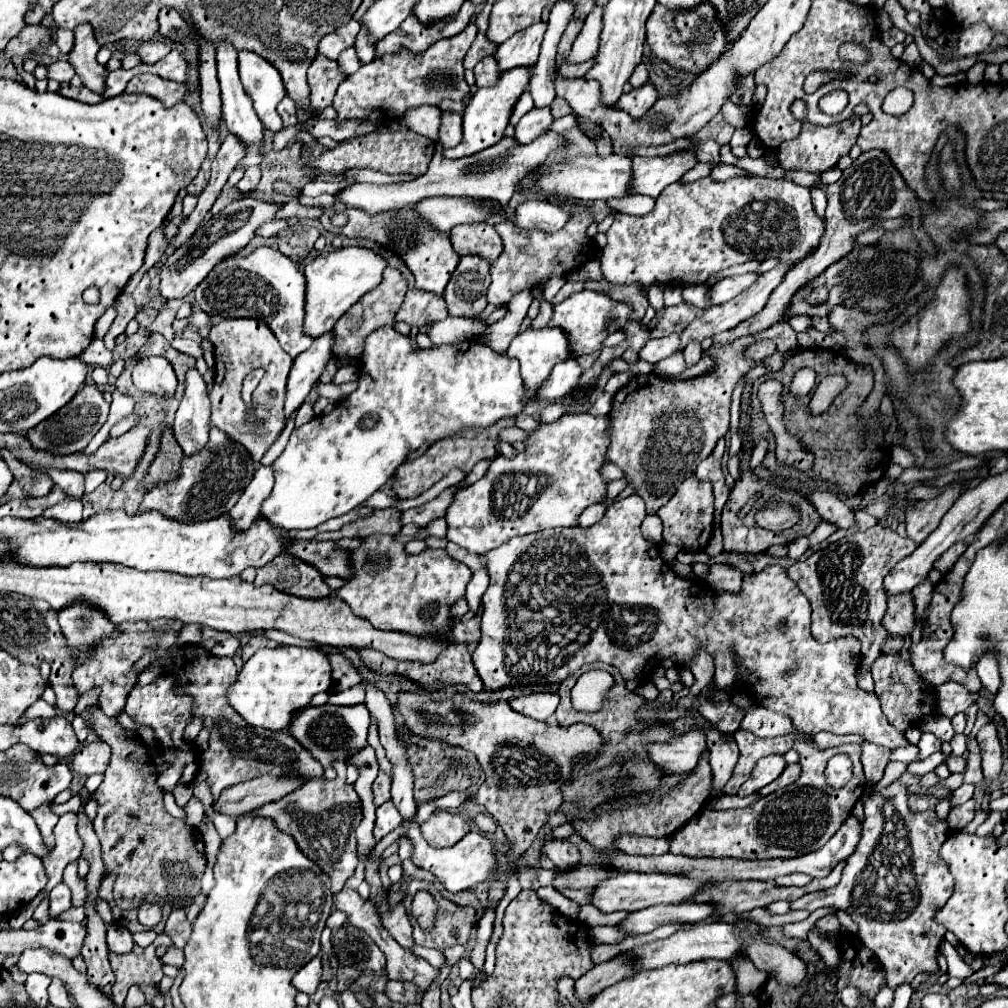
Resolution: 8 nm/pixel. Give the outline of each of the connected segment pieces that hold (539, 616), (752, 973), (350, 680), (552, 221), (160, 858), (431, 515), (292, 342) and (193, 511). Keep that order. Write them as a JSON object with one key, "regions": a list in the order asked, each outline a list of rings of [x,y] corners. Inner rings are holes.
{"regions":[[[[633,494],[625,499],[617,500],[613,503],[613,506],[607,508],[605,516],[601,522],[593,524],[591,528],[571,528],[571,530],[543,530],[543,532],[535,532],[535,534],[527,534],[527,536],[517,536],[517,538],[511,538],[509,542],[505,542],[503,546],[499,548],[493,548],[489,550],[487,554],[469,554],[467,550],[463,550],[461,546],[455,546],[453,542],[447,544],[447,554],[451,554],[451,558],[467,564],[469,568],[471,566],[479,566],[479,568],[485,568],[487,574],[489,574],[489,588],[485,590],[483,594],[483,618],[481,618],[481,642],[477,646],[477,650],[473,652],[473,666],[479,674],[479,678],[483,680],[483,690],[487,692],[495,692],[495,690],[501,690],[505,686],[533,686],[533,684],[561,684],[565,678],[569,678],[575,670],[579,670],[583,664],[587,662],[595,662],[595,660],[601,660],[601,662],[607,662],[611,666],[615,666],[625,684],[627,684],[627,690],[635,690],[647,676],[649,672],[665,658],[671,658],[675,656],[675,662],[679,666],[689,666],[689,660],[691,656],[695,654],[697,648],[707,648],[707,652],[713,656],[715,664],[715,672],[713,682],[717,688],[731,688],[731,686],[737,686],[741,684],[743,690],[749,688],[749,694],[753,698],[753,702],[757,702],[759,706],[763,708],[769,708],[769,710],[775,710],[775,712],[783,712],[787,714],[793,722],[795,722],[795,728],[803,730],[803,732],[809,732],[809,734],[817,734],[821,730],[827,730],[827,732],[833,732],[833,734],[859,734],[865,742],[873,742],[873,744],[879,744],[879,746],[885,746],[885,748],[899,748],[899,746],[907,746],[907,738],[905,734],[899,734],[895,728],[889,726],[887,718],[883,716],[881,712],[881,706],[877,702],[877,698],[865,690],[861,690],[857,686],[857,680],[855,680],[855,674],[857,674],[857,668],[859,668],[859,662],[861,662],[861,642],[853,636],[843,636],[843,638],[837,638],[833,642],[827,642],[827,644],[821,644],[817,640],[813,640],[811,636],[811,604],[809,600],[803,596],[803,592],[795,586],[795,582],[787,576],[785,568],[781,566],[767,566],[763,572],[759,574],[749,574],[743,578],[743,590],[739,594],[729,594],[729,592],[715,592],[711,594],[711,588],[707,586],[707,582],[693,582],[693,580],[685,580],[685,578],[679,578],[669,564],[663,562],[663,558],[659,556],[659,548],[651,542],[647,542],[643,536],[641,536],[641,526],[643,520],[645,520],[647,512],[645,512],[645,504],[643,500],[636,494]],[[731,648],[737,650],[739,658],[741,658],[741,666],[735,666],[735,660],[733,660],[733,654],[731,654]]],[[[735,954],[731,958],[731,964],[737,970],[735,974],[737,974],[737,988],[739,988],[739,992],[743,996],[747,996],[751,990],[755,990],[759,994],[763,984],[765,984],[765,980],[767,980],[767,974],[757,970],[747,956],[743,958],[743,954]]],[[[327,648],[327,658],[331,662],[331,680],[335,690],[347,690],[361,682],[361,676],[355,672],[355,668],[349,664],[347,658],[343,658],[339,652],[333,652]]],[[[527,200],[515,208],[515,226],[519,228],[537,228],[543,232],[555,232],[561,230],[567,222],[569,212],[549,202]]],[[[99,706],[93,708],[89,726],[99,740],[111,746],[109,768],[103,774],[101,786],[93,792],[93,800],[97,800],[93,828],[101,840],[103,862],[117,874],[113,886],[115,904],[121,910],[133,910],[149,894],[155,894],[161,902],[173,904],[173,908],[191,906],[201,890],[201,876],[207,868],[201,834],[165,810],[153,758],[137,732],[125,730],[117,718],[105,716]]],[[[461,482],[461,484],[449,486],[449,488],[445,488],[445,490],[443,490],[443,492],[441,492],[435,500],[427,502],[427,504],[423,504],[423,506],[419,506],[419,508],[405,510],[405,512],[403,512],[403,524],[415,522],[417,526],[425,528],[429,522],[433,522],[433,520],[437,520],[437,518],[445,516],[447,508],[449,508],[449,504],[451,504],[451,500],[453,500],[453,496],[455,496],[455,494],[457,494],[457,490],[459,490],[459,488],[463,488],[463,486],[467,486],[467,484],[465,484],[465,482]]],[[[259,246],[247,256],[227,256],[221,260],[211,274],[195,288],[195,302],[209,314],[213,322],[223,318],[257,318],[267,322],[283,350],[297,358],[305,352],[313,338],[303,334],[303,268],[295,260],[279,254],[279,250],[269,246]]],[[[215,426],[209,428],[207,444],[209,448],[205,446],[203,450],[191,456],[183,456],[181,472],[177,480],[153,486],[143,496],[137,512],[157,510],[163,516],[177,522],[203,522],[203,520],[213,520],[227,514],[235,506],[235,502],[239,500],[247,484],[251,482],[255,464],[251,454],[241,444],[231,440],[225,432],[217,430]]]]}

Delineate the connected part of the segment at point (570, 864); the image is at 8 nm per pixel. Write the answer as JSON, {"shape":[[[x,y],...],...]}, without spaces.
{"shape":[[[543,838],[543,844],[541,844],[541,854],[547,856],[549,860],[555,862],[555,870],[557,872],[563,872],[563,870],[569,870],[569,868],[575,868],[577,862],[579,862],[579,852],[573,844],[569,844],[567,840],[557,840],[557,838]]]}

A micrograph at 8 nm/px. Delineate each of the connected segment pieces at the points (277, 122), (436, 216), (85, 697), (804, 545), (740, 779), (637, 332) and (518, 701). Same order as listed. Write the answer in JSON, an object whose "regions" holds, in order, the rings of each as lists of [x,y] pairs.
{"regions":[[[[239,52],[239,76],[247,96],[253,100],[253,108],[263,122],[263,128],[271,132],[283,130],[283,122],[277,114],[277,104],[285,98],[283,82],[275,66],[255,52]]],[[[427,198],[415,204],[415,212],[441,232],[459,224],[487,222],[493,216],[493,210],[479,206],[475,198]]],[[[89,690],[87,694],[82,694],[73,712],[76,715],[80,715],[86,707],[97,704],[97,698],[99,698],[97,690]]],[[[799,537],[788,544],[788,556],[793,560],[798,560],[809,549],[809,538]]],[[[737,730],[737,746],[739,746],[739,762],[737,762],[733,776],[723,788],[723,794],[737,794],[739,786],[749,778],[753,766],[759,758],[767,754],[785,754],[791,750],[793,736],[777,736],[777,738],[759,738],[747,730]]],[[[627,322],[621,332],[627,334],[627,350],[623,352],[623,360],[627,362],[637,362],[637,354],[643,348],[643,344],[649,340],[649,328],[639,326],[639,322]]],[[[547,692],[545,694],[529,694],[523,698],[513,698],[509,702],[509,706],[515,712],[529,716],[533,720],[547,720],[551,714],[555,714],[557,704],[559,704],[559,696],[547,694]]]]}

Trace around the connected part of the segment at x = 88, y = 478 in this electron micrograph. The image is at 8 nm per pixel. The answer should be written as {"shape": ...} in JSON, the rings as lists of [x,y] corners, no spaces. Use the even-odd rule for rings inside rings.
{"shape":[[[89,470],[89,472],[85,472],[85,493],[89,494],[93,492],[99,485],[107,480],[107,476],[109,476],[107,470]]]}

